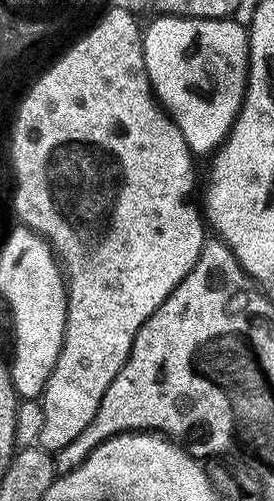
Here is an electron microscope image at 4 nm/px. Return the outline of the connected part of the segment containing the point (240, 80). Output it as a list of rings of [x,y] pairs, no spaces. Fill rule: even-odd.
[[[161,16],[142,35],[144,64],[148,72],[150,89],[163,110],[180,128],[191,154],[209,155],[226,136],[234,124],[234,117],[242,109],[242,96],[246,92],[246,70],[250,67],[250,40],[248,30],[230,18],[179,18]]]

